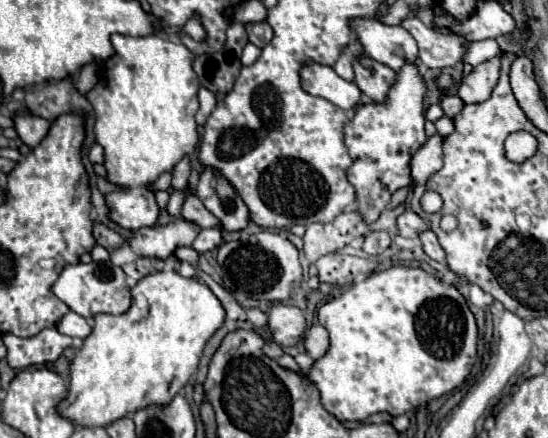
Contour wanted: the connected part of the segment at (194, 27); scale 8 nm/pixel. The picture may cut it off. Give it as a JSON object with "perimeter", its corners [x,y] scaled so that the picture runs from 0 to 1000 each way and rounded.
{"perimeter":[[[352,37],[352,41],[338,55],[334,73],[345,78],[349,87],[356,87],[356,91],[370,91],[370,87],[374,87],[374,68],[370,68],[370,59],[367,59],[367,50],[363,50],[359,37]]]}

